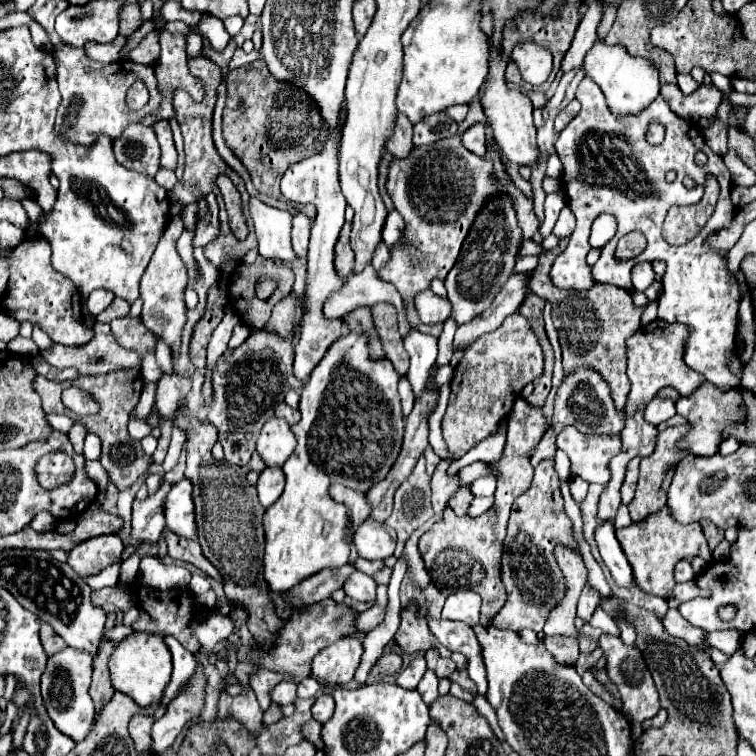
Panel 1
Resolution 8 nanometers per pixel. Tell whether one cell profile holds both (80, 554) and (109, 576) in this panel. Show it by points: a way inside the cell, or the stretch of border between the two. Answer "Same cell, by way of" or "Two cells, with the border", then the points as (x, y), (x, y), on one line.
Two cells, with the border (86, 577), (97, 575), (98, 573), (100, 573), (100, 571), (107, 569), (110, 565), (120, 563)

